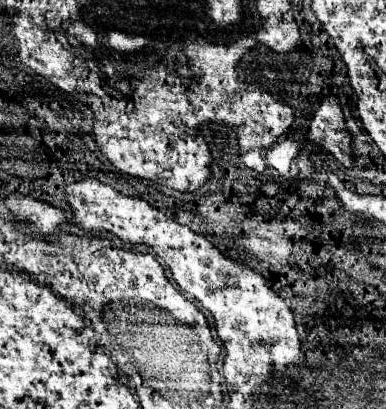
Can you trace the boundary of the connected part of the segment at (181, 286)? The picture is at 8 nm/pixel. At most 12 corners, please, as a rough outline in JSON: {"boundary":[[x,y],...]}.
{"boundary":[[68,185],[74,223],[146,245],[248,391],[304,363],[258,271],[144,199]]}

